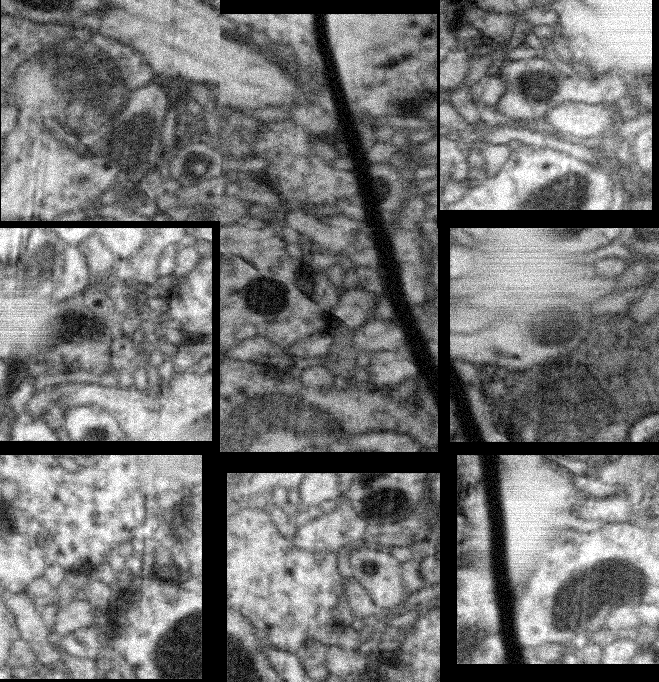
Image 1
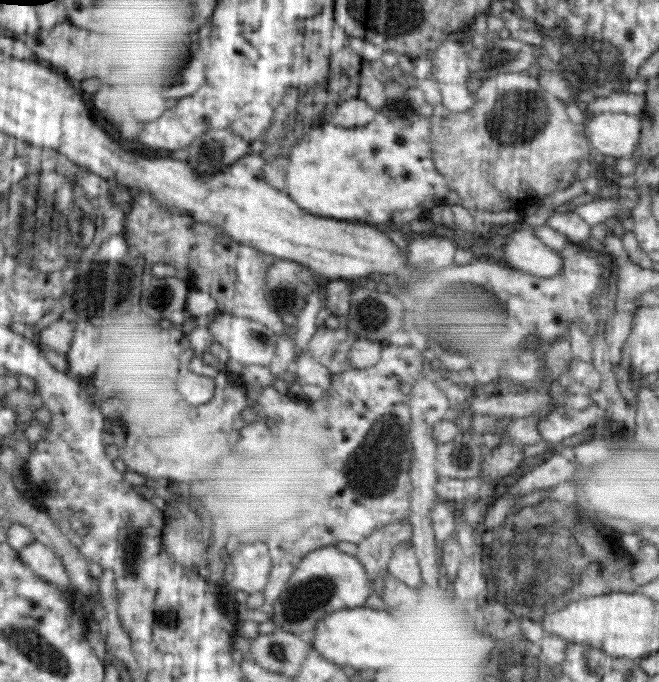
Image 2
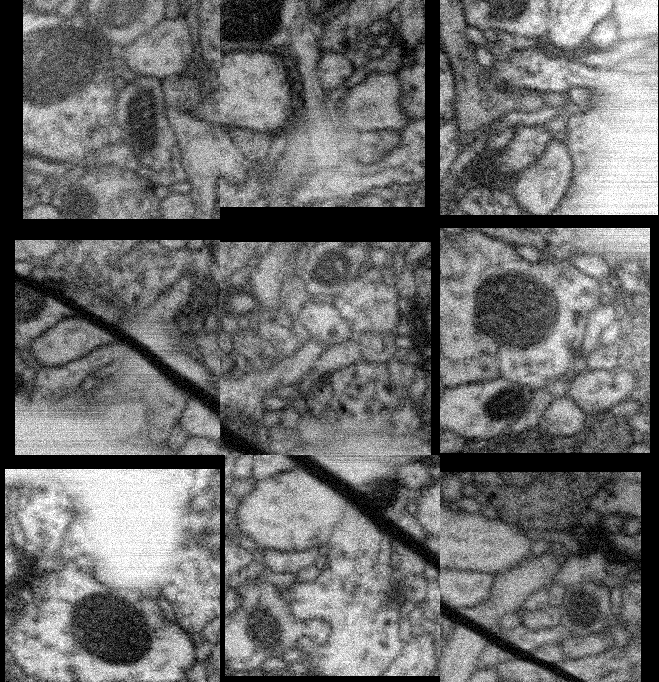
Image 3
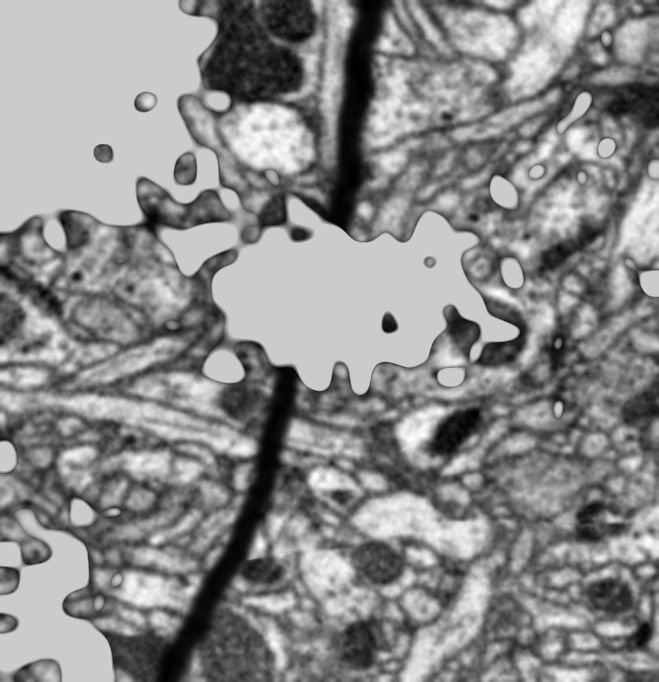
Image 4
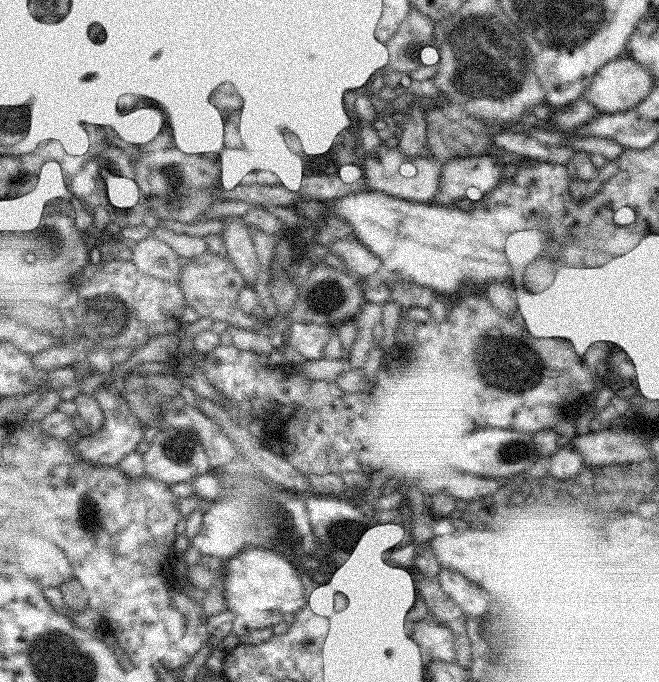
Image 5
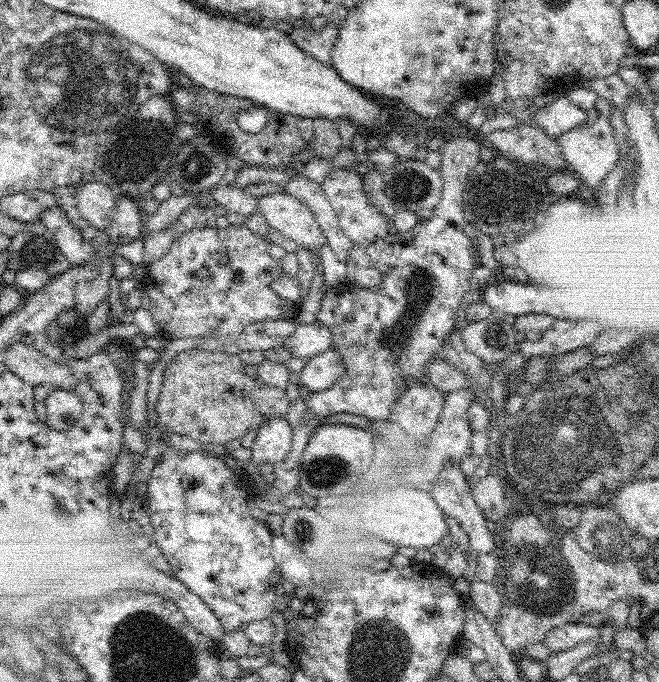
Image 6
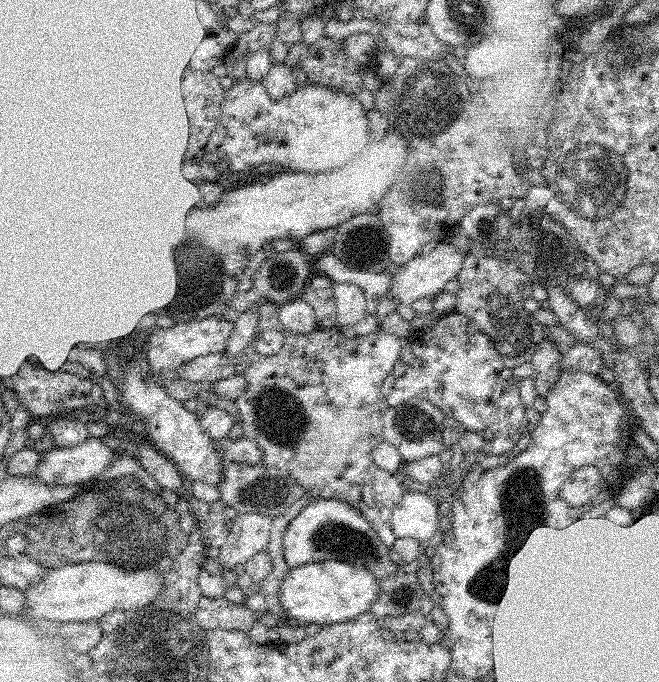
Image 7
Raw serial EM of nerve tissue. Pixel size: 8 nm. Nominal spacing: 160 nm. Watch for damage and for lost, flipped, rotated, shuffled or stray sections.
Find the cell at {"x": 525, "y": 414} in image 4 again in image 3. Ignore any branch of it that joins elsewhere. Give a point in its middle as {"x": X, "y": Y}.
{"x": 596, "y": 391}

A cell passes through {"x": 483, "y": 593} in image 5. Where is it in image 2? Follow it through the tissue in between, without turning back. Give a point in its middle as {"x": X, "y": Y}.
{"x": 404, "y": 564}

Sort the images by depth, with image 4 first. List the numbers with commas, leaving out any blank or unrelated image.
4, 3, 5, 7, 2, 6, 1

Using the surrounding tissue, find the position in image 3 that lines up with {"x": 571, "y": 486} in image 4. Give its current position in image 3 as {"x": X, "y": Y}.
{"x": 577, "y": 489}

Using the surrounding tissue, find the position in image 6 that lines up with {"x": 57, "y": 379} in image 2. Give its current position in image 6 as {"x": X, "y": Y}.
{"x": 87, "y": 241}

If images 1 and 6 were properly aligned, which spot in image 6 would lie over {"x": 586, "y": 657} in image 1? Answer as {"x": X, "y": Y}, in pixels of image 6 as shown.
{"x": 545, "y": 674}

